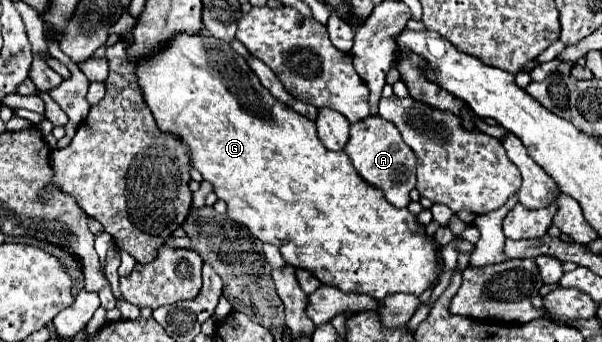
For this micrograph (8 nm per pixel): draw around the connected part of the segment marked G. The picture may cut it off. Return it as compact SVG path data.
M210 35L178 37L178 41L174 41L174 45L170 45L170 49L166 49L166 53L162 53L162 57L154 57L154 61L146 61L146 65L142 65L142 69L138 69L138 81L142 81L142 91L146 93L146 103L148 103L150 111L156 119L156 125L162 131L172 131L172 133L178 133L182 137L182 141L188 145L188 153L192 157L192 167L196 167L202 173L202 177L214 185L214 193L218 195L218 199L226 201L230 219L246 225L250 229L250 233L254 233L262 243L276 245L288 265L314 273L320 283L334 285L342 291L368 293L368 295L378 297L378 299L384 299L384 297L394 295L394 293L410 293L410 295L418 297L428 287L434 287L438 283L442 267L438 265L436 241L432 241L432 237L428 237L426 231L420 229L416 215L410 213L408 209L398 209L398 207L390 205L386 201L382 189L372 187L354 171L354 167L352 167L352 163L344 151L338 151L338 153L328 151L316 135L316 123L302 117L300 113L296 113L290 105L274 99L270 95L270 91L264 89L260 85L260 81L254 77L254 73L250 71L250 67L244 61L244 57L234 53L230 49L230 45L218 41L216 37L210 37Z

